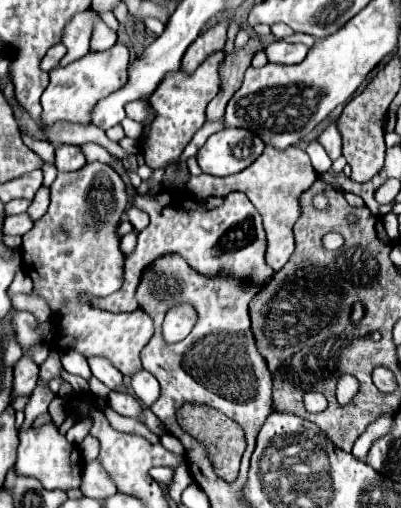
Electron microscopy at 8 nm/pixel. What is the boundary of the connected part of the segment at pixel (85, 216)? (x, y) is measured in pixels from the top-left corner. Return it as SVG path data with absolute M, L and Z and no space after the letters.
M87 162L81 172L57 172L57 178L49 190L51 204L47 214L35 222L35 226L23 236L21 244L23 268L29 268L27 274L33 280L33 294L43 296L51 310L59 314L61 320L67 320L67 334L59 334L61 350L75 348L87 358L105 356L113 362L119 372L123 372L125 376L133 376L143 368L139 352L153 336L153 320L143 310L129 314L111 314L81 300L81 292L91 294L95 298L103 298L111 292L117 292L123 284L123 252L119 248L119 236L115 230L129 202L125 194L125 184L111 166L101 162Z

